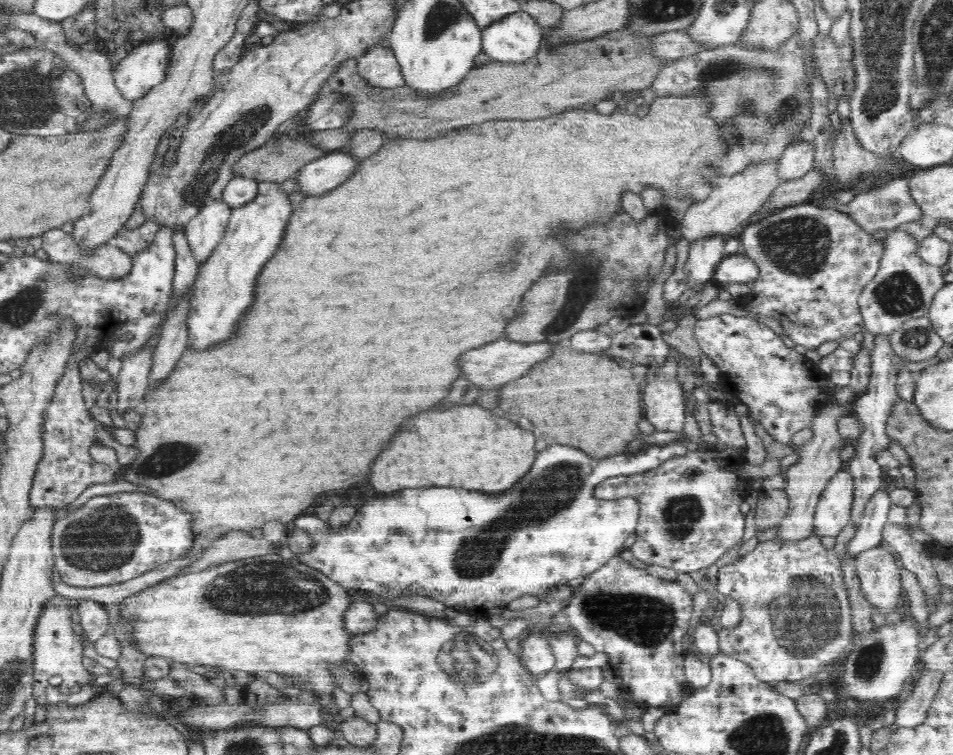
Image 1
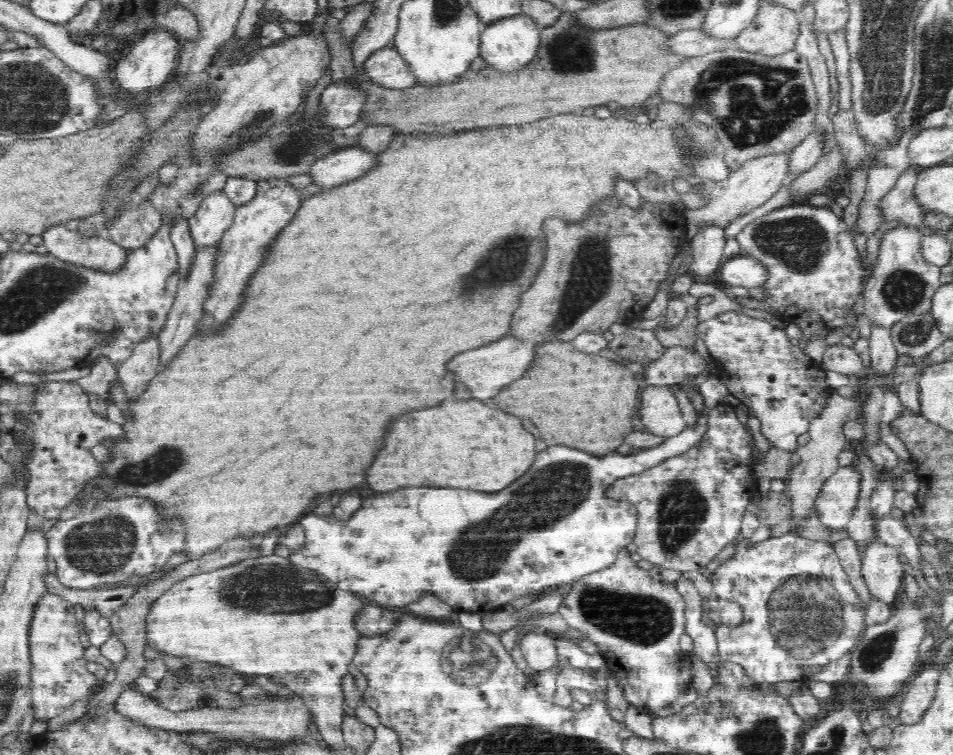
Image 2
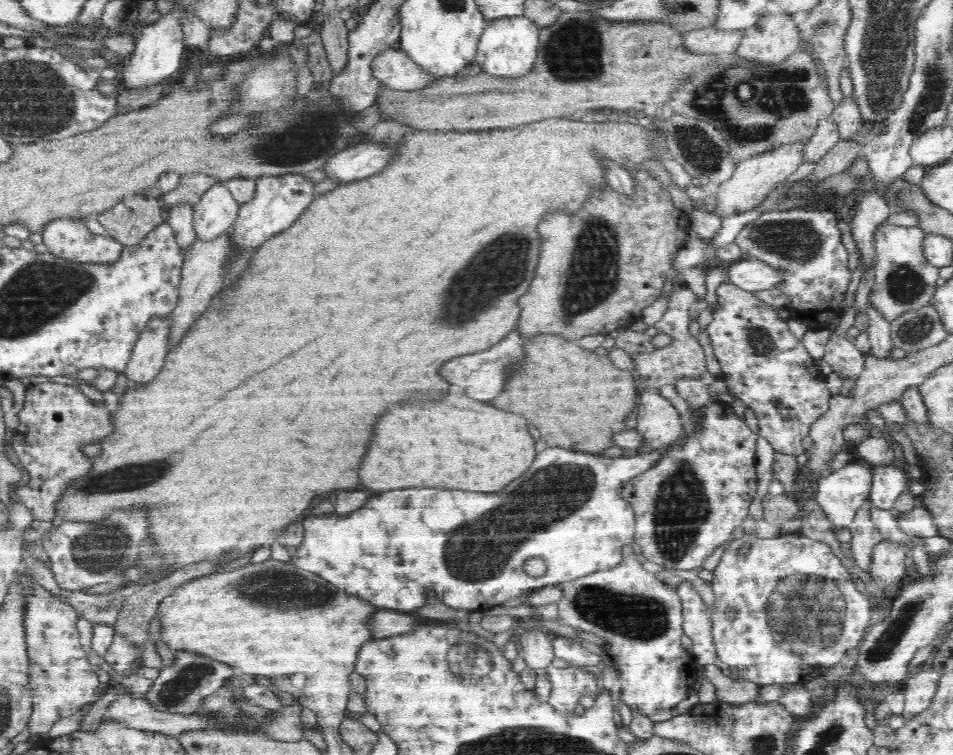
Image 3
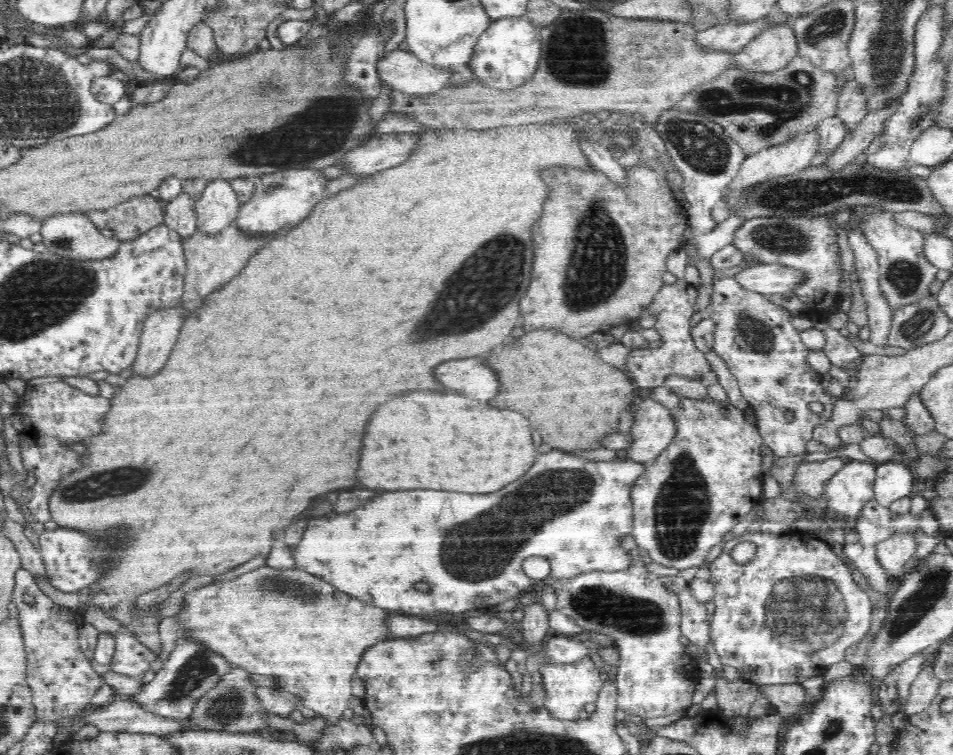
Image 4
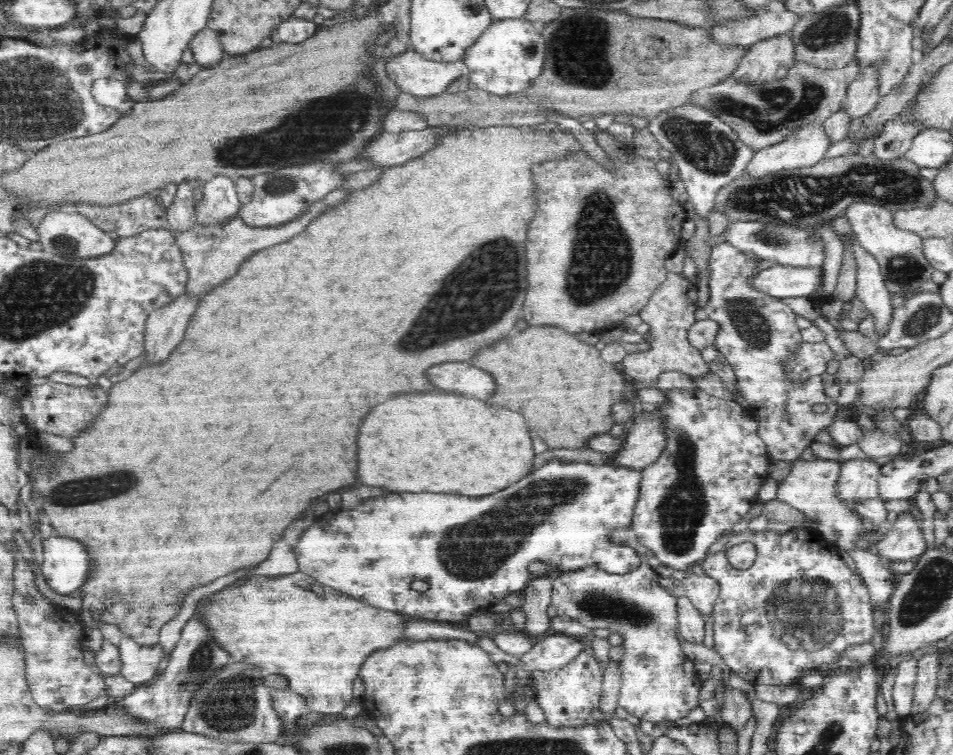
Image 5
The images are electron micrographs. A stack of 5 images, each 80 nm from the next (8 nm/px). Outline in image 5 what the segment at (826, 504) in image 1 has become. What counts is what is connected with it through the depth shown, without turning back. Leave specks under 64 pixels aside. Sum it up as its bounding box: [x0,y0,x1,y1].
[836,459,880,510]

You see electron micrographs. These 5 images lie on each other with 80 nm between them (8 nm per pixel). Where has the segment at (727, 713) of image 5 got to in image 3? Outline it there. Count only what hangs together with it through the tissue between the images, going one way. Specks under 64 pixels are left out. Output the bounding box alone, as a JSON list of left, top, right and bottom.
[703,664,760,706]

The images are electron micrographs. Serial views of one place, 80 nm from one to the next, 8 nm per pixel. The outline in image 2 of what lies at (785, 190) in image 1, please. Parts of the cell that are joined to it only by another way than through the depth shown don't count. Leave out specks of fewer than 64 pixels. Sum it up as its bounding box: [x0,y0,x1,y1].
[789,145,845,202]

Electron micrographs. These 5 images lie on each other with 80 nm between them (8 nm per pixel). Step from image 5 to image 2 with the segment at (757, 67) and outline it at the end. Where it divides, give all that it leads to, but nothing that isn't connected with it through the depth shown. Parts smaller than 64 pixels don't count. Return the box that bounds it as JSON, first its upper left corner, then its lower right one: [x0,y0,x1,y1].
[735,1,799,56]

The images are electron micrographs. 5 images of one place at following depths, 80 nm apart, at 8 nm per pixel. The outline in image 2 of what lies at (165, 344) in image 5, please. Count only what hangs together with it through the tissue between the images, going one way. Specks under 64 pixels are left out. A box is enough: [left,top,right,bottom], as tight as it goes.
[117,335,160,401]

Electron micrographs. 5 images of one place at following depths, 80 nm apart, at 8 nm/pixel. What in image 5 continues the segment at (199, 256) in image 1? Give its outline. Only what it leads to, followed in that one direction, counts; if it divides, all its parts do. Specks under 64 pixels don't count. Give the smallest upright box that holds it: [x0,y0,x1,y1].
[195,175,241,226]

